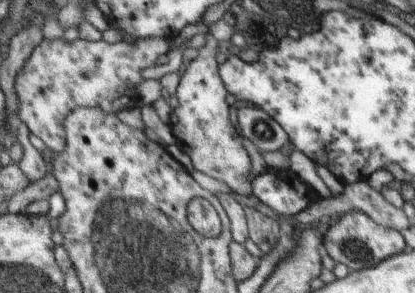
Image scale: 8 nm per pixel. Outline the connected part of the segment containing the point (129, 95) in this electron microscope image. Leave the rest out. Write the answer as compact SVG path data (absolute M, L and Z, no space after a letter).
M166 37L139 38L136 46L123 41L108 44L104 40L44 40L17 80L22 101L19 116L52 152L64 153L69 148L65 127L69 114L83 107L100 107L111 113L138 107L140 96L136 94L136 86L144 82L142 70L156 65L162 54L170 52L172 43L172 39Z

